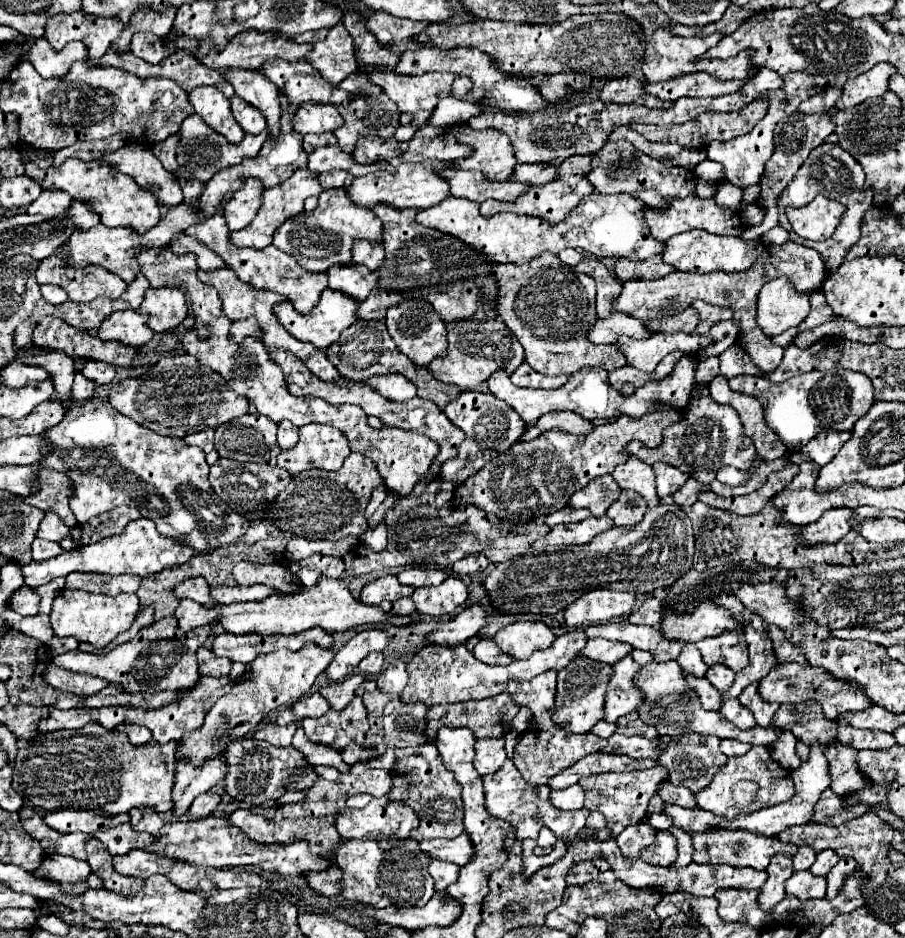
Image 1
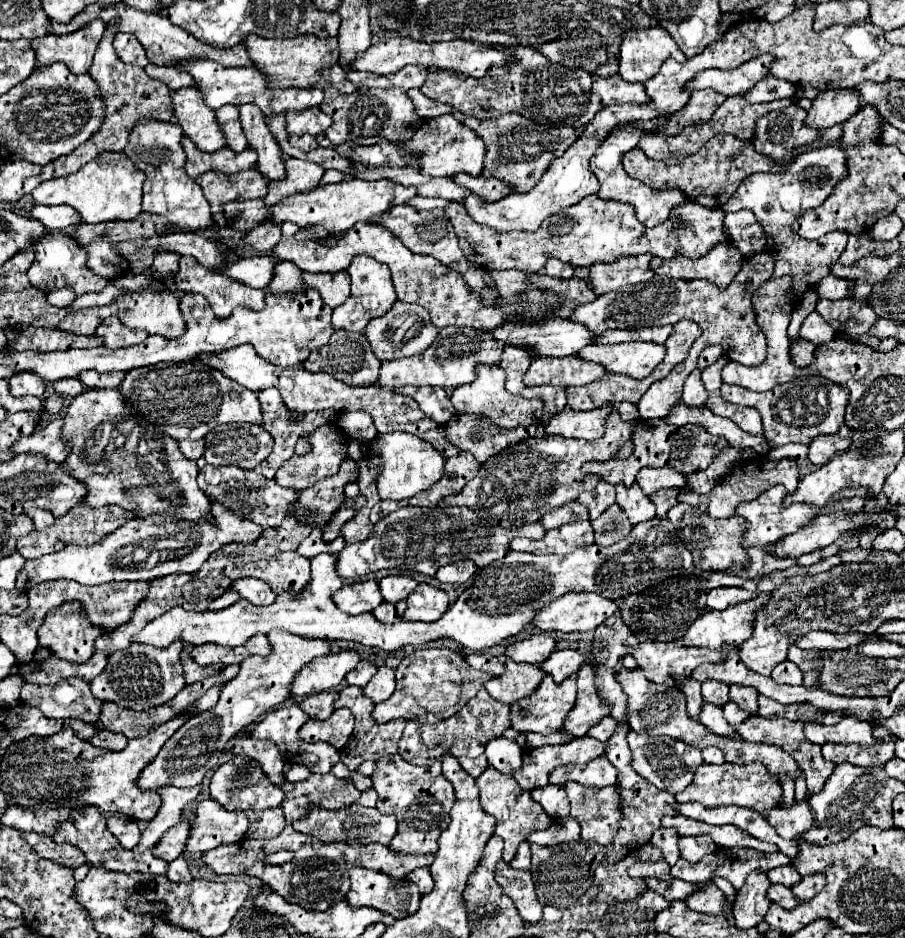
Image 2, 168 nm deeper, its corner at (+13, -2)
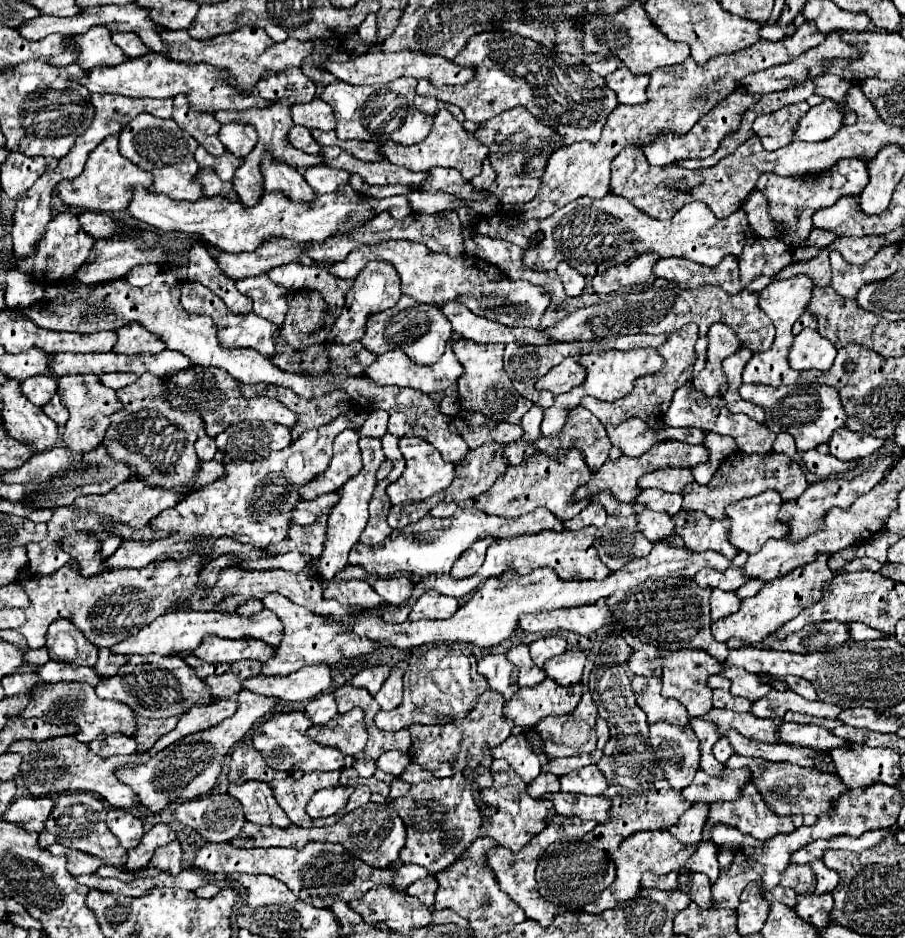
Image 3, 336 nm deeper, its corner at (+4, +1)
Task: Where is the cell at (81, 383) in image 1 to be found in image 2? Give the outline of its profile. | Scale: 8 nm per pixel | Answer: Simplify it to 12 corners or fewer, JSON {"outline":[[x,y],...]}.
{"outline":[[52,394],[44,402],[48,414],[58,414],[64,408],[64,396]]}

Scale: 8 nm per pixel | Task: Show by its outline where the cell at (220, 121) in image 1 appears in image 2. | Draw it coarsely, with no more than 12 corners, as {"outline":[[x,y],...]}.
{"outline":[[198,88],[172,92],[184,134],[202,150],[226,146],[224,132]]}

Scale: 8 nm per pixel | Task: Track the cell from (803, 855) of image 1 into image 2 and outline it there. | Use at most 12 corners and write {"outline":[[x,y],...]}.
{"outline":[[792,864],[768,872],[772,884],[794,886],[800,874]]}

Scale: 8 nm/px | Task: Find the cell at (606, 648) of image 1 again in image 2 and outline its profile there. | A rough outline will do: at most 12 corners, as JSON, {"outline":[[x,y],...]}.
{"outline":[[556,650],[542,670],[556,682],[588,662],[580,650]]}

